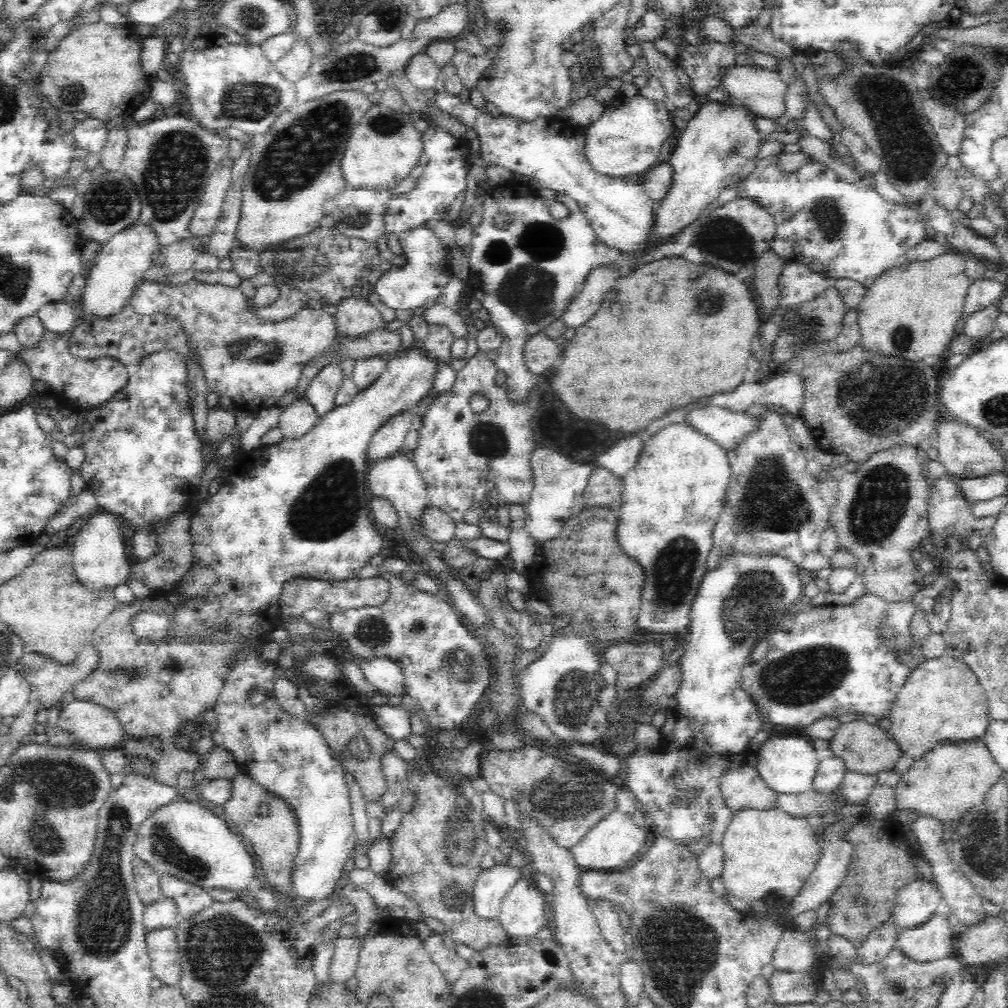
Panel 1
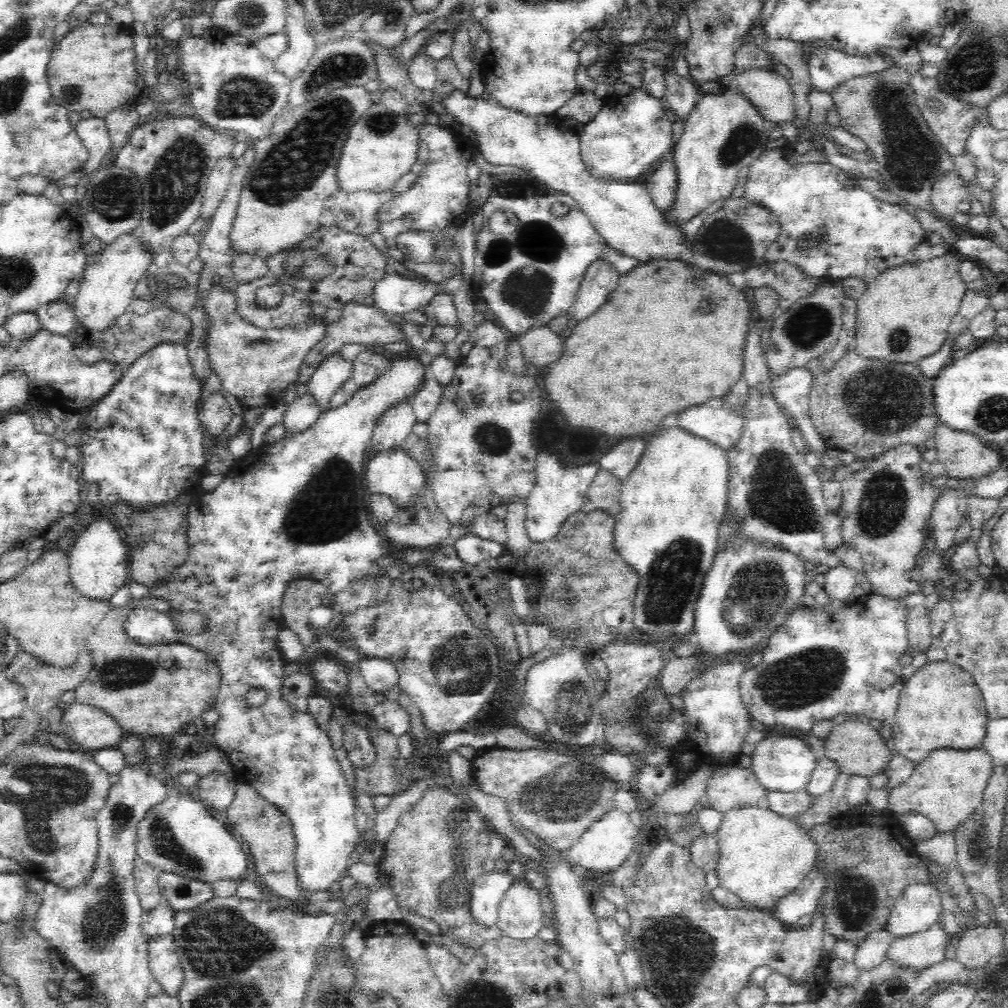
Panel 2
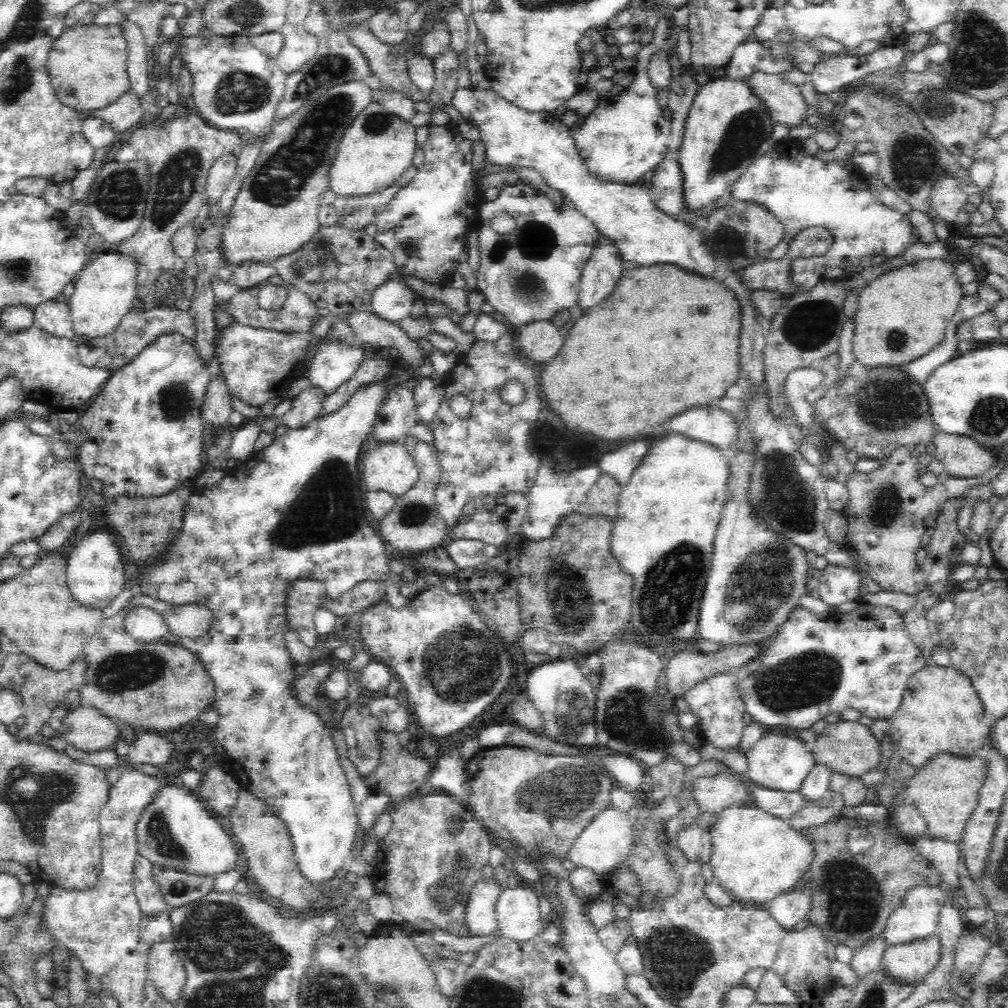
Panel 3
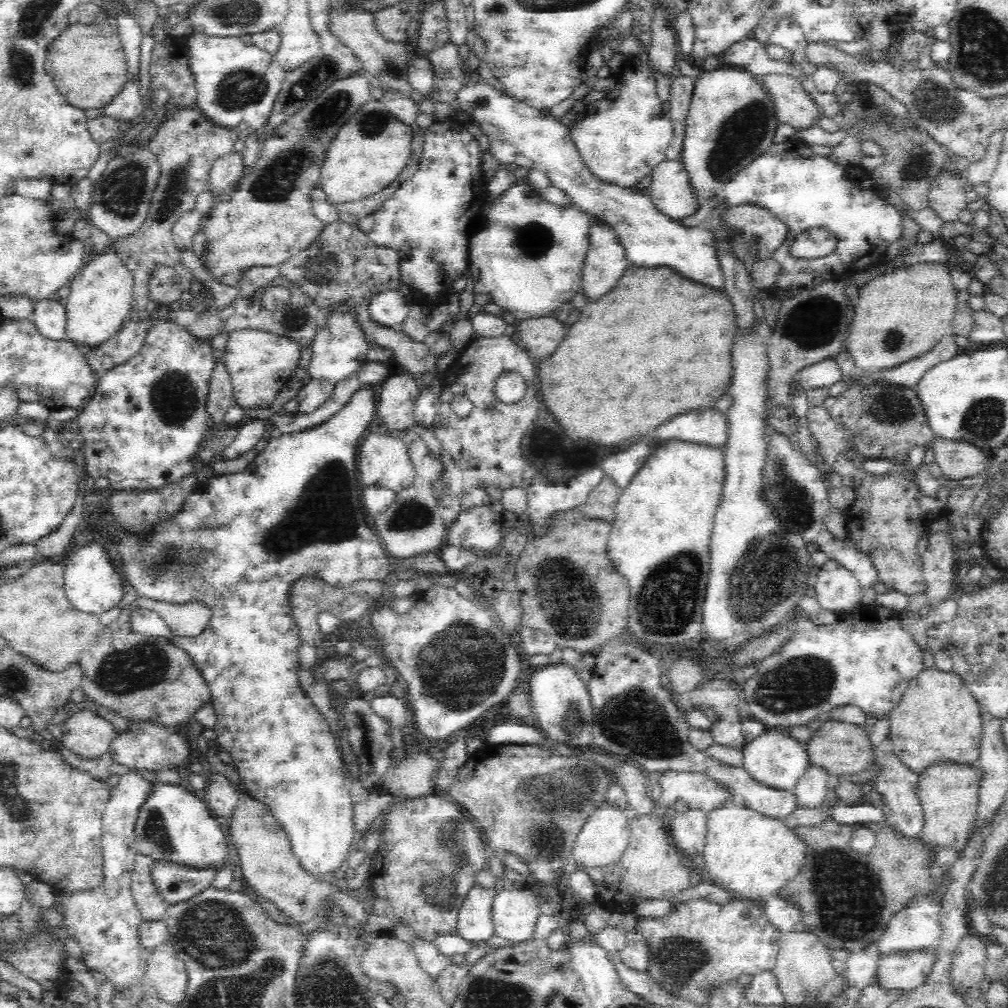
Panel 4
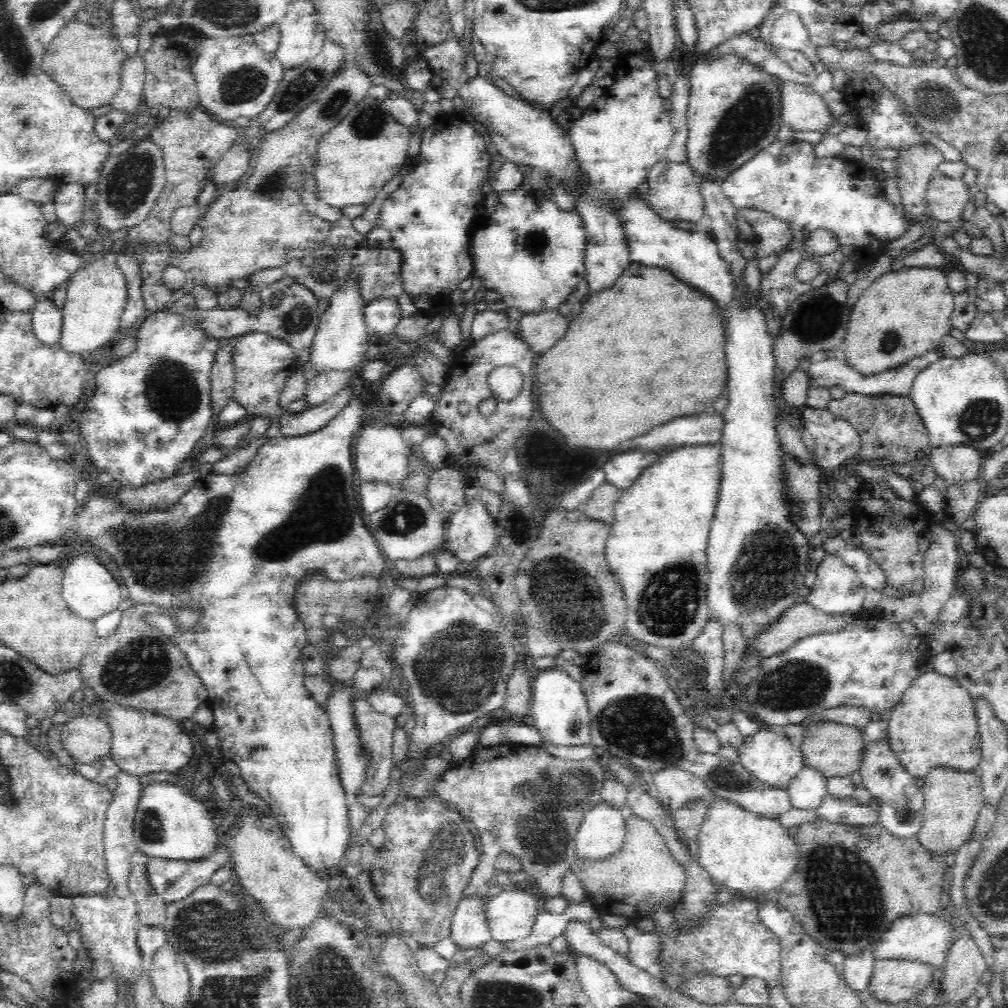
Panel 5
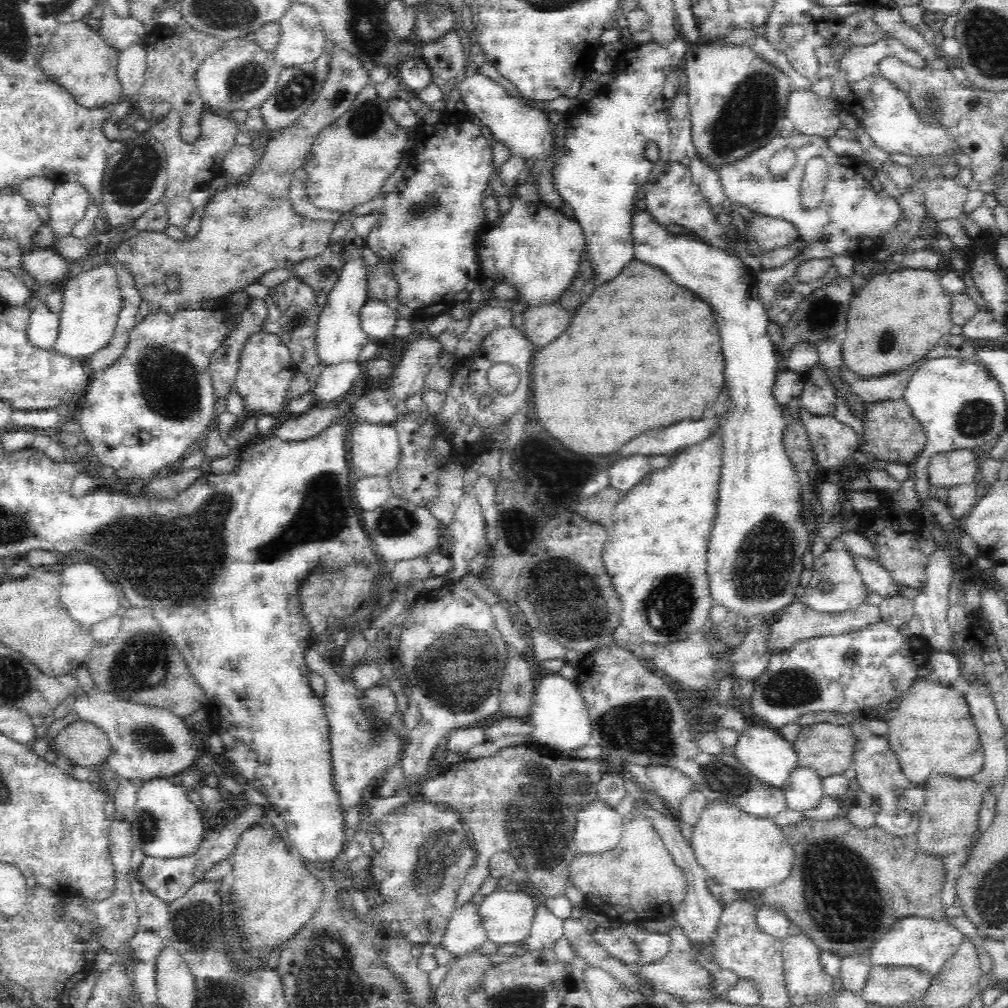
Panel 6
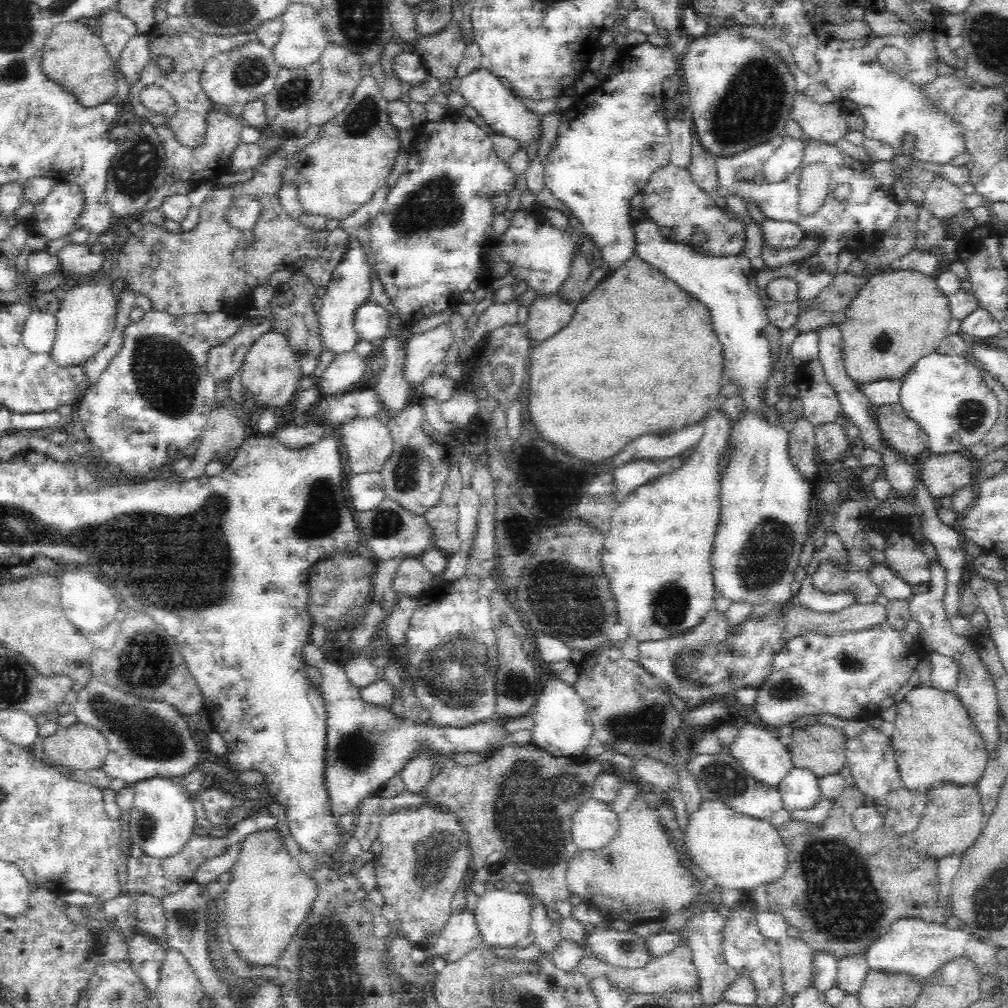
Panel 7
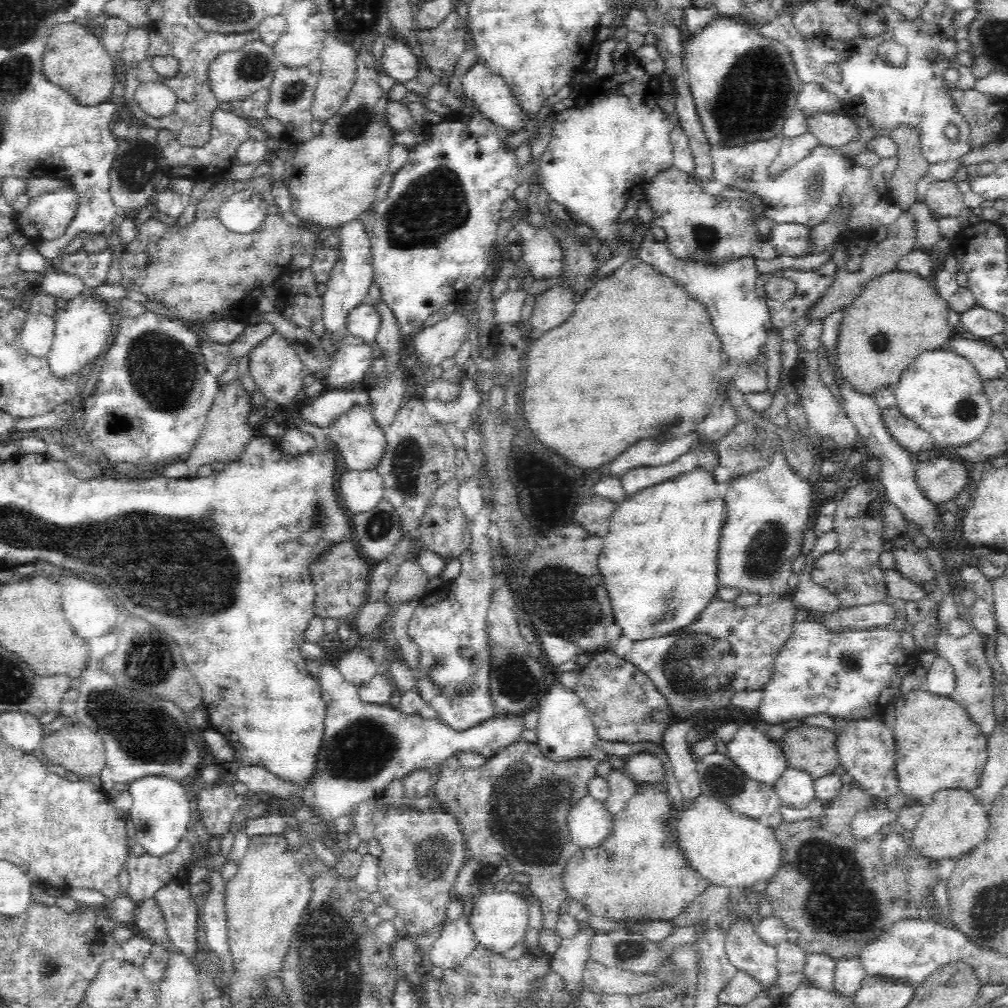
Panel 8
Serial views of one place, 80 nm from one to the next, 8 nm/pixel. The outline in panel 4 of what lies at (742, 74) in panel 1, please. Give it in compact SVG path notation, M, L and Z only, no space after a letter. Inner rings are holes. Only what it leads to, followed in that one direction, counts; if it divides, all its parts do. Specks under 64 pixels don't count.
M768 74L760 79L774 99L779 123L790 124L796 131L820 124L822 110L798 80L785 74Z

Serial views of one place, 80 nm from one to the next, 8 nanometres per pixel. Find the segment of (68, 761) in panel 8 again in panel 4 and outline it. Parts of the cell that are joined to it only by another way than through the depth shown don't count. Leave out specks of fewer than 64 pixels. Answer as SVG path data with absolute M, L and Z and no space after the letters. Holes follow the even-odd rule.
M82 709L70 716L60 728L60 741L84 761L109 753L116 736L113 725L90 709Z

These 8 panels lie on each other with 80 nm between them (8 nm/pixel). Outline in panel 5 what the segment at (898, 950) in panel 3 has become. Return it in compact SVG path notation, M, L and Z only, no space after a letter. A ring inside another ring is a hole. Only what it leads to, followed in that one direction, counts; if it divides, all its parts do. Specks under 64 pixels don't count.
M875 960L867 988L871 998L886 1004L917 1000L933 983L933 970L927 964L910 960Z

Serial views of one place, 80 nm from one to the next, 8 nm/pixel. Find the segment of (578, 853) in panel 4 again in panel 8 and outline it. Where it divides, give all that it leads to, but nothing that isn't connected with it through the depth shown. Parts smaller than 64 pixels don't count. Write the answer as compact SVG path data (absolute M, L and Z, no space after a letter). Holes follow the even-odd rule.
M590 795L574 803L565 819L572 843L580 850L600 846L613 827L613 817L605 804Z

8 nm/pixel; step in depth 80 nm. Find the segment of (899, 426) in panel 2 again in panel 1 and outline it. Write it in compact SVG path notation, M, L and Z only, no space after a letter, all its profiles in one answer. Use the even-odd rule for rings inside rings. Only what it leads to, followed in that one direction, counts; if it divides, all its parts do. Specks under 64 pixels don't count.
M820 342L799 347L797 358L787 368L804 375L802 417L821 450L860 464L876 452L904 445L918 447L922 440L932 437L934 424L941 417L935 369L922 361L911 362L868 353L860 344L838 355L828 352L827 346L828 342Z

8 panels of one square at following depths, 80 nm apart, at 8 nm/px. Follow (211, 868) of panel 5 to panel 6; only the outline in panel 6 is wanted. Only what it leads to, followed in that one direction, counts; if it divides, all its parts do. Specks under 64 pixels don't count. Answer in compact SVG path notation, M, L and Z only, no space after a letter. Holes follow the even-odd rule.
M249 804L241 811L240 816L229 822L225 828L218 831L208 832L204 834L204 838L200 840L200 844L187 855L179 856L176 858L154 858L153 856L145 856L144 860L140 863L139 869L132 869L127 872L127 879L132 882L141 884L146 890L156 895L164 902L176 900L182 896L187 888L190 888L196 882L204 878L204 874L210 871L210 868L232 856L236 844L240 841L240 836L253 828L266 824L266 812L262 805Z

